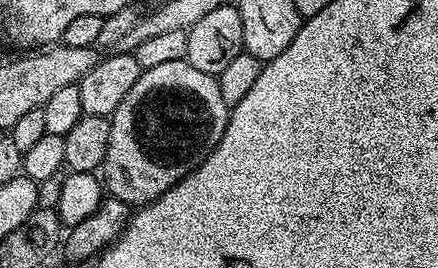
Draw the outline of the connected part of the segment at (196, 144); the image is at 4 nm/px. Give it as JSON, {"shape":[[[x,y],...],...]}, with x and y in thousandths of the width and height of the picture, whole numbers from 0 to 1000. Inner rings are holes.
{"shape":[[[422,216],[363,239],[356,254],[324,261],[308,328],[281,358],[281,388],[253,429],[253,537],[244,537],[244,582],[235,623],[235,694],[256,735],[281,746],[299,776],[320,776],[352,754],[381,716],[418,657],[477,578],[500,537],[523,459],[525,396],[509,388],[493,287],[454,269]]]}

